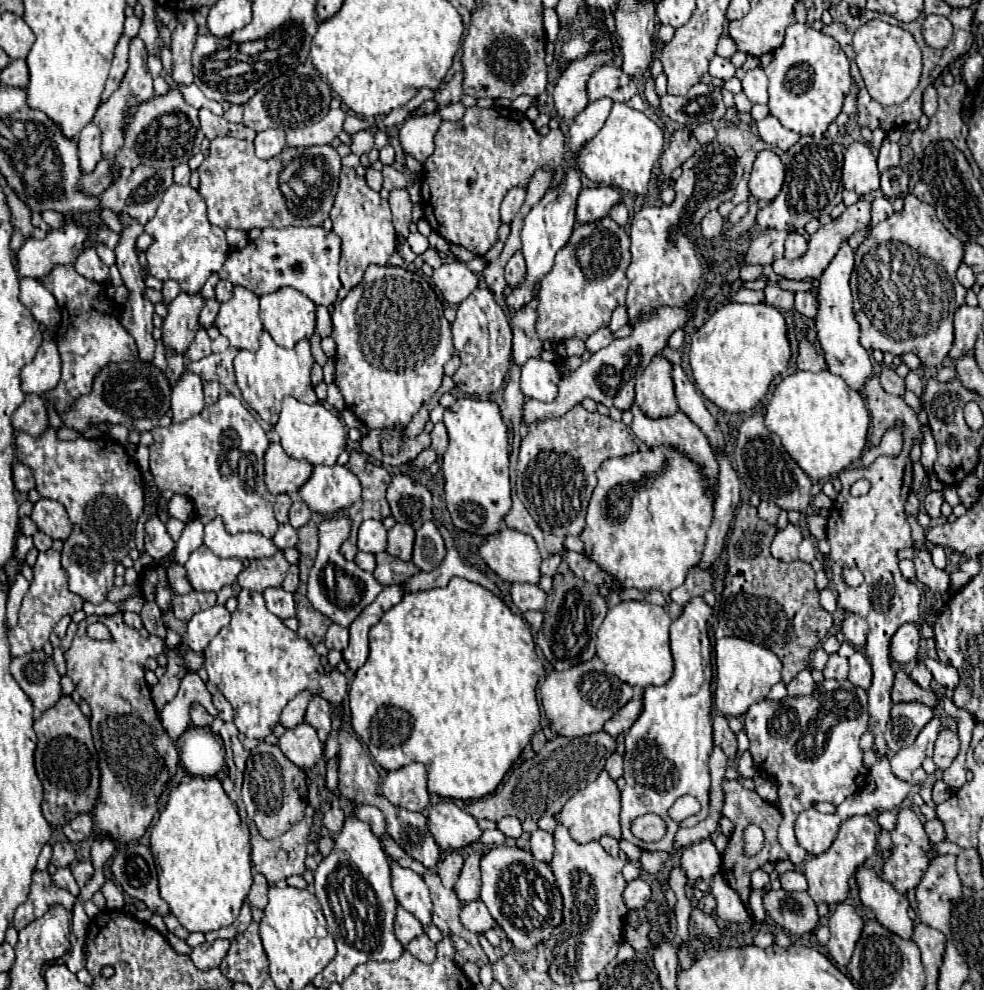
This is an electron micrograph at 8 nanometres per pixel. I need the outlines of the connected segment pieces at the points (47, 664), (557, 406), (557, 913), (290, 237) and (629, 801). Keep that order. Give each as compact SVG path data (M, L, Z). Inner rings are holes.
M32 651L28 655L12 659L10 675L28 695L28 699L32 699L34 719L40 719L40 715L62 695L60 675L54 667L52 657L48 657L44 651Z
M660 307L652 315L642 315L634 325L634 331L626 339L614 339L608 347L596 351L588 361L584 361L576 371L564 377L558 385L558 397L552 403L542 403L536 399L526 399L522 407L522 423L532 425L544 419L562 417L568 409L578 405L584 397L594 399L596 403L604 403L606 407L618 407L626 411L634 401L634 381L648 367L652 357L656 357L662 347L668 343L668 337L688 321L688 311L684 307Z
M494 847L480 859L482 895L490 915L506 931L508 939L522 951L550 939L552 929L562 923L562 895L548 863L540 863L532 853L518 847Z
M268 227L244 249L232 251L218 275L220 279L254 291L258 297L290 285L310 297L316 305L330 307L342 287L338 279L338 261L340 237L334 231L324 231L324 227L284 227L280 231Z
M694 597L686 603L682 609L682 615L670 626L670 648L674 657L674 675L666 685L660 687L646 687L644 691L644 711L636 719L636 723L626 733L626 753L624 753L624 779L626 787L622 791L622 811L620 811L620 823L622 823L622 837L634 845L638 845L644 851L670 851L672 841L676 835L676 821L670 819L668 809L672 803L682 795L692 795L700 801L702 811L690 819L684 819L684 827L694 827L696 823L704 821L708 815L708 791L710 791L710 773L708 773L708 757L714 749L712 743L712 683L713 670L710 663L710 639L708 630L715 621L712 615L713 609L706 605L702 597ZM646 813L656 813L666 821L666 835L660 841L644 843L636 839L630 831L630 823Z

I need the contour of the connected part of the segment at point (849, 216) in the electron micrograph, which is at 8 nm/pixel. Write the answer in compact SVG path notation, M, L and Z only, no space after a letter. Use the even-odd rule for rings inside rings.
M858 199L854 205L846 207L846 211L838 217L838 219L832 219L828 225L822 225L812 237L810 237L810 247L808 247L808 253L800 259L794 259L792 265L774 265L772 263L772 269L778 277L784 277L784 279L794 279L794 281L802 281L802 279L818 279L822 275L822 271L828 267L828 263L836 257L838 249L842 243L846 243L856 231L864 229L866 225L870 223L870 203L866 199Z

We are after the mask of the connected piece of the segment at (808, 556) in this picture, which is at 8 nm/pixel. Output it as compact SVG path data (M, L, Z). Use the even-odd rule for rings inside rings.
M804 539L802 543L800 543L800 559L802 561L806 561L806 563L810 563L810 561L814 561L818 555L816 555L816 545L814 545L814 541L812 539Z

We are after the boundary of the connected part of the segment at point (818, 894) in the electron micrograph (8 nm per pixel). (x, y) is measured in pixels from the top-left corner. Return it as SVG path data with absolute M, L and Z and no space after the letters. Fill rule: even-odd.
M860 815L860 817L850 817L848 821L842 823L836 841L832 847L818 857L812 857L804 865L804 875L808 879L808 893L816 903L828 903L836 905L842 903L848 895L848 879L854 875L856 867L862 865L868 857L876 853L876 837L880 833L878 823L870 815Z

